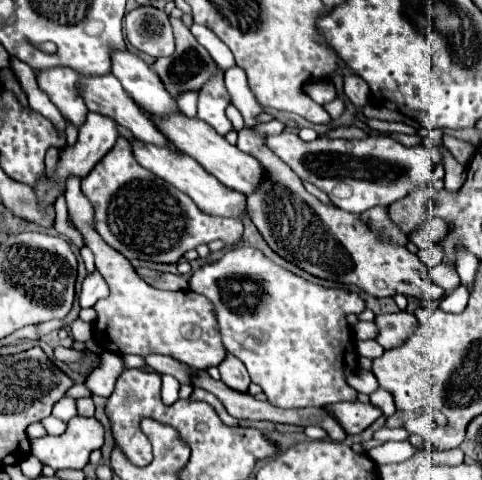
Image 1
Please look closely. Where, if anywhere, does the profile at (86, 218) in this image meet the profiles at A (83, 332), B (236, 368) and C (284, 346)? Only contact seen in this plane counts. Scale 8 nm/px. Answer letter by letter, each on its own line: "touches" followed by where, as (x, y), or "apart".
A: touches (93, 330)
B: touches (221, 360)
C: touches (214, 315)

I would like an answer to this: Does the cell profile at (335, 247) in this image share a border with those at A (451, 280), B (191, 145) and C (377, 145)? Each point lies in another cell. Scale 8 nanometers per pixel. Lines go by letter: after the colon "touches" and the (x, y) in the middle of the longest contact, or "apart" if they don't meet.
A: touches (435, 282)
B: touches (258, 162)
C: touches (280, 157)

